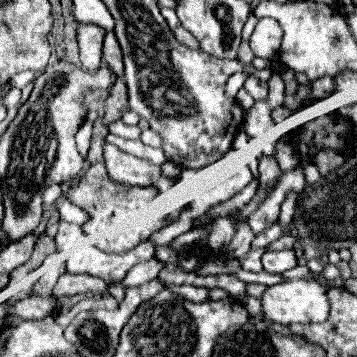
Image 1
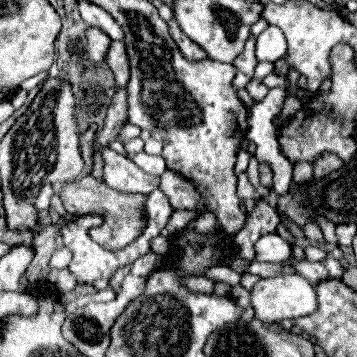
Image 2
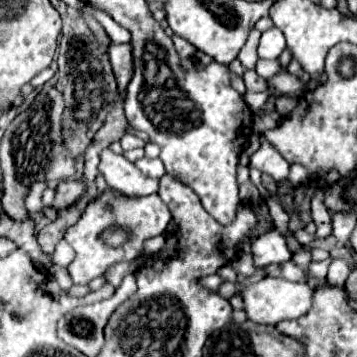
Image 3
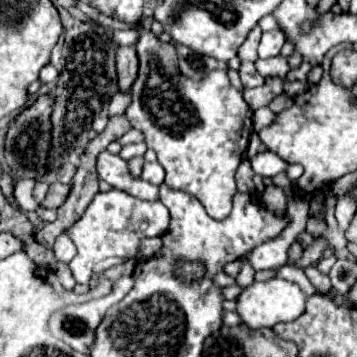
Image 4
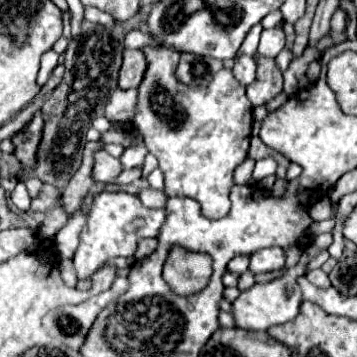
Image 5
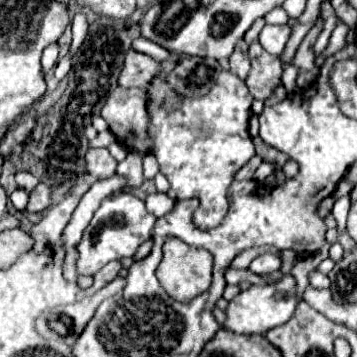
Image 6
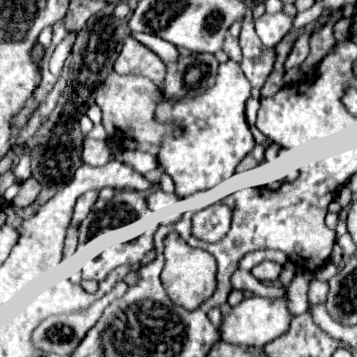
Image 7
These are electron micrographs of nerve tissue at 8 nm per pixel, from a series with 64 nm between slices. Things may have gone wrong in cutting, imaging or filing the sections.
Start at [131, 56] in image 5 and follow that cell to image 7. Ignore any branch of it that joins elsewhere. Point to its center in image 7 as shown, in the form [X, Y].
[135, 58]

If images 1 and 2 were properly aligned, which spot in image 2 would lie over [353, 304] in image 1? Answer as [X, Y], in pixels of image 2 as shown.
[348, 294]

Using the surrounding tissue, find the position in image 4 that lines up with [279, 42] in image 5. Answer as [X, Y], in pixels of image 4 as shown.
[279, 42]

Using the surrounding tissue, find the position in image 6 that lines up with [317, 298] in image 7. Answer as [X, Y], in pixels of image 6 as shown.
[315, 288]

